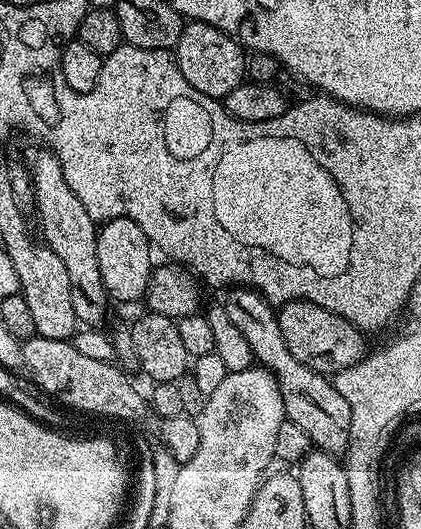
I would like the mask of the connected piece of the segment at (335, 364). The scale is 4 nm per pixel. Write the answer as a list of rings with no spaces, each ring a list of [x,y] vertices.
[[[307,300],[287,302],[277,310],[277,319],[279,332],[283,332],[283,341],[291,351],[291,356],[295,356],[299,364],[307,364],[307,368],[320,374],[340,374],[361,361],[367,353],[366,335],[347,320],[343,320],[343,316],[327,308],[319,308],[319,304],[311,304]]]

